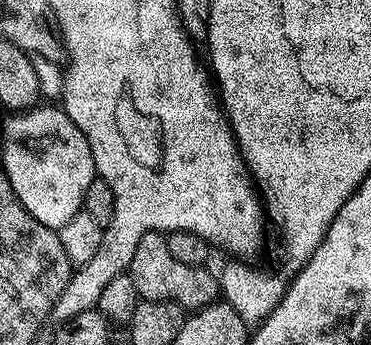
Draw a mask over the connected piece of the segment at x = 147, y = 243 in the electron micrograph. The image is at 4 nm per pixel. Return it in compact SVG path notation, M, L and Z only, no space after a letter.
M152 231L141 235L137 251L133 251L129 272L142 300L172 301L185 311L198 311L212 304L221 293L216 274L211 274L209 270L207 267L189 267L189 263L173 259L166 236Z

